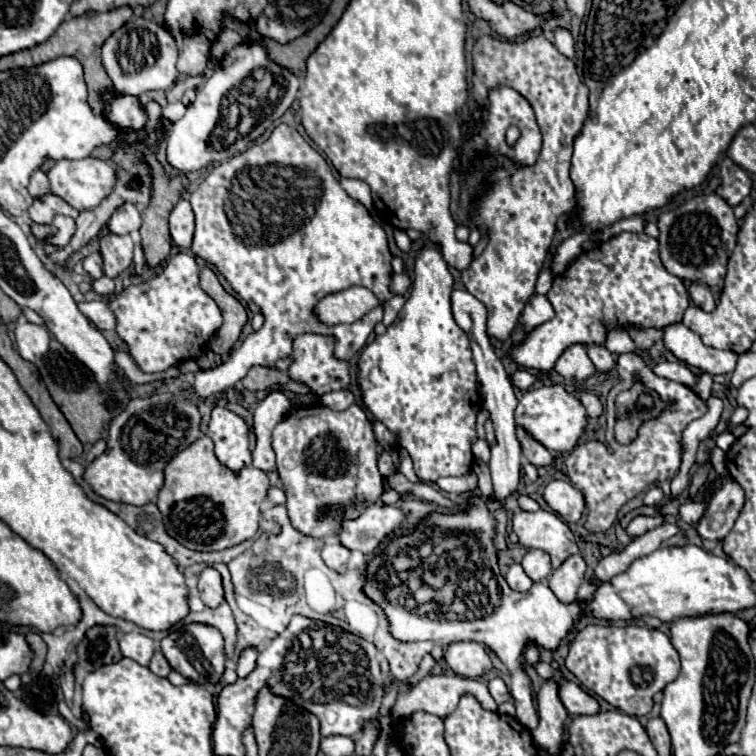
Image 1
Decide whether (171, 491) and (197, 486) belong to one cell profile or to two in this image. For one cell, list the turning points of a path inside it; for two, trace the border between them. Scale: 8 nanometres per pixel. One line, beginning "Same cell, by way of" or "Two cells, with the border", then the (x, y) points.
Same cell, by way of (184, 489)

